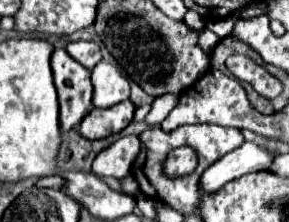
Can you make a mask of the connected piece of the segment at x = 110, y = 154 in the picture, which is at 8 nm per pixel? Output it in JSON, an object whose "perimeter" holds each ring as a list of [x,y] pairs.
{"perimeter":[[[128,135],[104,149],[92,163],[92,171],[100,177],[126,177],[132,171],[132,163],[140,153],[138,135]]]}

